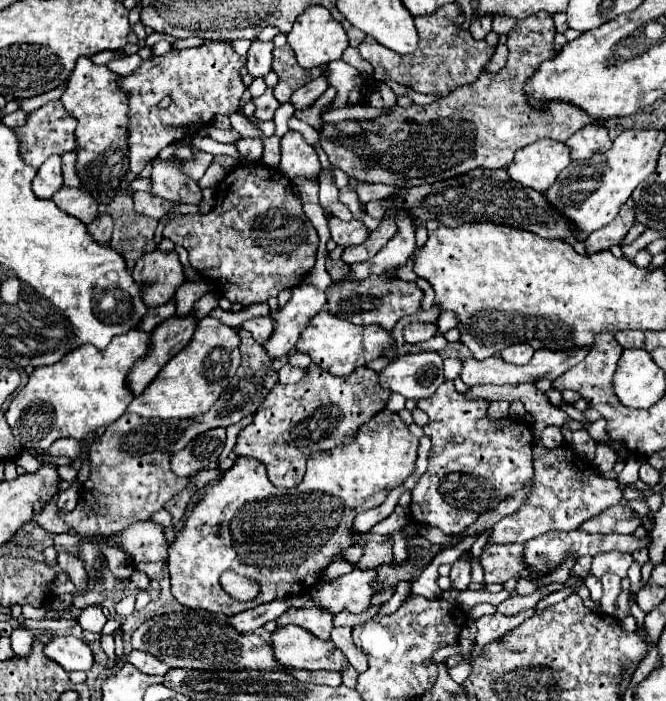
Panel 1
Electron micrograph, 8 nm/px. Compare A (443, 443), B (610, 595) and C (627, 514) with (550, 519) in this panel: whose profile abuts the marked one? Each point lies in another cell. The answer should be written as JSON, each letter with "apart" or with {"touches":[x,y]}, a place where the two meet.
{"A":{"touches":[533,470]},"B":"apart","C":{"touches":[597,514]}}

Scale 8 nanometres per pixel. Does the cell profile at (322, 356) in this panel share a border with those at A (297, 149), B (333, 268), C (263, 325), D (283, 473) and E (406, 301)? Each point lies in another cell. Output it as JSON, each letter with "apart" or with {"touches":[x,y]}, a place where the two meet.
{"A":"apart","B":"apart","C":"apart","D":{"touches":[334,374]},"E":{"touches":[353,323]}}

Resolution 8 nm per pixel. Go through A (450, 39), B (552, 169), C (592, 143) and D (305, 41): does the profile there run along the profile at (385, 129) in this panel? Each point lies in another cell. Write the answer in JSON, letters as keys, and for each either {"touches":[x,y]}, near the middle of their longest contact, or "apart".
{"A":{"touches":[461,85]},"B":{"touches":[533,142]},"C":{"touches":[578,130]},"D":"apart"}

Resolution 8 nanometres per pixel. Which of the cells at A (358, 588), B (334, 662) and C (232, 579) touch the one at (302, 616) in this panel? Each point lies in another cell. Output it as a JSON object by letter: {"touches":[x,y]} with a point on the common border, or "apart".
{"A":{"touches":[325,610]},"B":{"touches":[305,630]},"C":"apart"}

